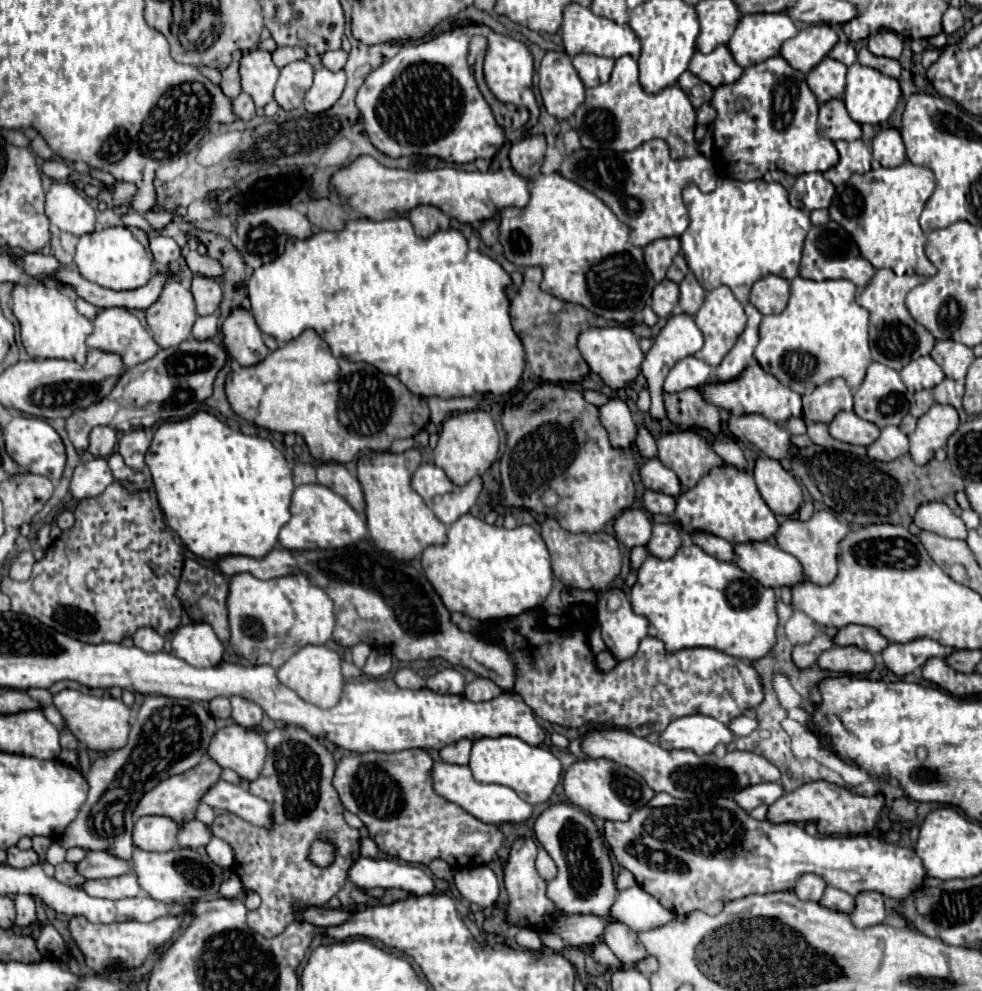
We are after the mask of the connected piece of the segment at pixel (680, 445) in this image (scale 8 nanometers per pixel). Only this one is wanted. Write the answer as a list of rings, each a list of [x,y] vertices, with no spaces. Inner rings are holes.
[[[688,430],[660,436],[656,444],[660,462],[676,472],[684,488],[694,488],[700,478],[724,462],[708,442]]]

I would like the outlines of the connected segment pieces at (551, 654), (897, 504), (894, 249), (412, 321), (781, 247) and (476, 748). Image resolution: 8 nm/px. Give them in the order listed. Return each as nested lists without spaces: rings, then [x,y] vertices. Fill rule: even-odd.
[[[574,604],[568,612],[568,622],[558,628],[548,628],[538,608],[490,624],[454,612],[452,622],[460,630],[500,644],[516,668],[512,690],[524,698],[538,718],[564,728],[580,728],[592,722],[604,728],[626,728],[636,736],[650,736],[688,714],[706,714],[728,724],[764,698],[760,676],[752,664],[712,648],[666,652],[664,643],[652,636],[640,642],[636,654],[642,656],[632,656],[618,662],[610,672],[600,672],[588,648],[588,634],[596,620],[594,608]]]
[[[812,444],[810,448],[802,448],[792,458],[792,474],[802,480],[814,500],[824,502],[842,518],[856,524],[888,522],[908,528],[910,522],[913,522],[916,508],[922,502],[931,501],[944,502],[956,514],[960,514],[960,506],[956,504],[954,494],[964,490],[964,480],[952,476],[948,462],[930,460],[926,466],[918,466],[910,458],[910,454],[904,454],[894,462],[874,462],[868,458],[858,458],[854,454],[846,454],[844,458],[844,452],[826,450],[816,444]]]
[[[906,160],[904,164],[900,164],[896,168],[882,168],[882,166],[874,168],[872,172],[868,172],[868,176],[852,174],[850,180],[834,196],[834,200],[832,200],[828,210],[830,210],[830,218],[852,234],[852,238],[856,240],[856,244],[860,248],[860,254],[874,268],[890,268],[898,276],[902,276],[902,274],[934,276],[938,270],[934,268],[934,264],[924,254],[926,236],[924,236],[924,232],[922,232],[922,228],[918,224],[922,208],[924,208],[926,200],[932,196],[932,192],[934,192],[932,170],[928,170],[924,166],[916,166],[910,160]]]
[[[358,218],[358,220],[348,220],[344,230],[340,230],[340,232],[316,232],[304,240],[290,238],[286,242],[284,252],[276,260],[254,270],[246,288],[248,288],[250,302],[252,302],[250,314],[254,316],[258,328],[264,334],[276,338],[280,344],[296,338],[304,328],[312,328],[326,340],[326,344],[330,346],[330,352],[334,356],[348,354],[346,358],[352,362],[366,362],[366,364],[380,368],[380,372],[398,376],[408,386],[408,390],[412,394],[440,396],[440,398],[462,398],[462,396],[474,396],[474,394],[484,394],[484,392],[506,394],[506,392],[514,390],[520,382],[520,376],[524,370],[524,348],[510,324],[510,314],[508,314],[510,302],[504,292],[508,284],[510,284],[510,276],[504,272],[504,268],[498,262],[494,262],[492,258],[484,256],[482,252],[470,250],[466,244],[466,238],[458,230],[438,230],[430,238],[418,238],[414,234],[412,222],[408,218],[388,218],[382,222]]]
[[[726,178],[708,194],[690,184],[682,196],[690,214],[690,224],[680,236],[682,254],[706,290],[728,286],[742,304],[748,304],[750,288],[756,280],[768,274],[786,280],[798,276],[802,244],[812,222],[808,212],[790,206],[788,192],[782,184]]]
[[[514,736],[474,740],[468,766],[478,782],[494,782],[508,786],[514,792],[518,792],[522,800],[528,800],[530,804],[546,802],[552,796],[562,776],[562,764],[550,750],[544,750],[540,746],[530,746]]]

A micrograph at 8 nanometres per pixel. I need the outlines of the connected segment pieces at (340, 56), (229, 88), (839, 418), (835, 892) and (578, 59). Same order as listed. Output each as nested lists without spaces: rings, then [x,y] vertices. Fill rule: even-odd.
[[[330,50],[330,52],[326,52],[326,54],[322,56],[322,64],[324,64],[328,70],[332,70],[332,72],[342,70],[344,64],[346,64],[346,60],[348,60],[348,52],[344,52],[344,50]]]
[[[248,50],[244,52],[238,52],[232,60],[232,64],[222,72],[222,82],[220,82],[220,88],[222,92],[228,96],[228,98],[236,98],[240,92],[242,92],[242,86],[240,86],[240,74],[238,74],[238,66],[240,66],[240,58],[242,54],[248,54]]]
[[[838,412],[828,424],[828,432],[832,438],[854,446],[868,446],[880,436],[880,428],[860,420],[854,412]]]
[[[828,886],[828,892],[824,892],[824,900],[820,904],[832,910],[838,910],[838,912],[846,912],[846,914],[854,910],[854,898],[832,886]]]
[[[576,54],[574,56],[574,68],[580,74],[580,78],[584,80],[584,86],[590,88],[590,86],[596,86],[596,84],[610,80],[614,60],[594,56],[594,54]]]

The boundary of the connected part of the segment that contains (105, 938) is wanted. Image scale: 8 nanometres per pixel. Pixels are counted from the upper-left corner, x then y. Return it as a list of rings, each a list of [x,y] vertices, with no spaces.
[[[74,916],[68,922],[68,930],[70,930],[74,944],[82,952],[86,966],[92,968],[94,972],[104,972],[108,966],[112,966],[116,962],[124,964],[126,968],[142,966],[144,958],[152,950],[156,950],[158,946],[164,946],[172,938],[172,934],[178,930],[178,924],[180,924],[180,918],[176,918],[176,916],[156,918],[150,924],[142,924],[136,920],[112,922],[112,924],[92,924],[92,922],[84,920],[82,916]]]

